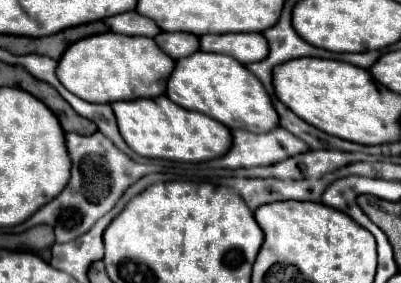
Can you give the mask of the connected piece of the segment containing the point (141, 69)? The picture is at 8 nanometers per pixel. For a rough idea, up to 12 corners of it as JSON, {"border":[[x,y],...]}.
{"border":[[151,38],[71,44],[59,80],[87,102],[157,98],[175,70]]}

